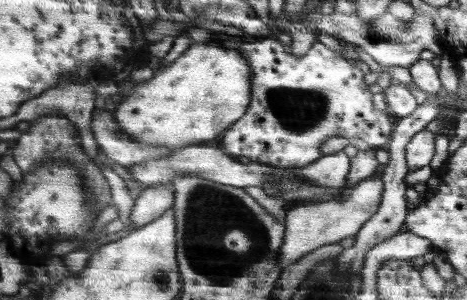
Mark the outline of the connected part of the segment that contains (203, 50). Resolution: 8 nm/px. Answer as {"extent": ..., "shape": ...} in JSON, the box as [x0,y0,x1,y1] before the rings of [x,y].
{"extent":[117,40,253,148],"shape":[[[227,40],[227,44],[223,44],[223,42],[211,42],[211,44],[195,44],[193,48],[189,48],[173,66],[169,66],[169,68],[165,68],[165,70],[161,70],[161,72],[157,72],[157,76],[151,80],[151,82],[147,82],[147,84],[141,84],[133,94],[131,94],[131,98],[127,100],[127,102],[123,102],[123,106],[117,110],[117,120],[121,122],[121,126],[124,129],[124,132],[131,134],[134,138],[137,138],[139,142],[151,142],[151,144],[155,144],[155,146],[175,146],[175,148],[185,148],[185,146],[191,146],[191,144],[197,144],[197,142],[203,142],[203,140],[213,140],[213,138],[217,138],[221,132],[227,132],[234,124],[242,118],[243,115],[246,114],[246,111],[249,110],[250,102],[253,96],[251,96],[251,68],[249,68],[249,64],[247,64],[247,60],[243,58],[243,54],[241,52],[237,52],[237,48],[235,48],[237,44],[230,42]]]}

